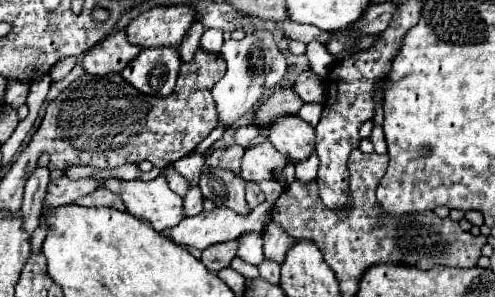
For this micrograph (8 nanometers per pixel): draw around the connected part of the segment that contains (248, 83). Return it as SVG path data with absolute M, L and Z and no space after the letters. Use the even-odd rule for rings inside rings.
M258 29L250 35L246 35L242 41L224 41L220 55L224 57L228 69L226 75L214 85L212 95L218 109L218 121L224 125L232 125L238 121L246 111L256 107L262 93L270 87L274 87L286 73L284 67L284 55L278 43L274 41L272 33L266 29Z

